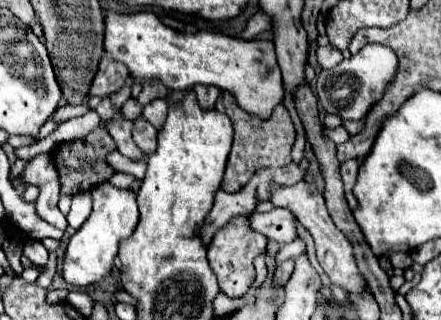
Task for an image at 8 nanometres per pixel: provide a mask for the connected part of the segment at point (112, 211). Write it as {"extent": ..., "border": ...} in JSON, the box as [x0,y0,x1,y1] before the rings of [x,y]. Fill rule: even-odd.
{"extent":[62,182,138,286],"border":[[[102,182],[90,190],[92,194],[92,214],[82,224],[82,228],[70,238],[64,260],[62,260],[62,278],[66,284],[72,286],[90,286],[98,280],[102,280],[118,254],[118,242],[122,238],[128,238],[136,224],[138,224],[138,206],[136,206],[136,194],[126,188],[116,188],[110,182]]]}

